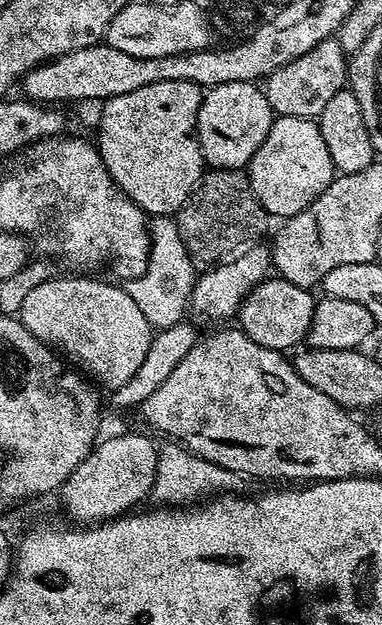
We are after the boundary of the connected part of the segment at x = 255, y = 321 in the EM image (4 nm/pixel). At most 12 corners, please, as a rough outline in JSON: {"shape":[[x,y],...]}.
{"shape":[[267,277],[244,297],[236,323],[256,345],[297,348],[315,296]]}

